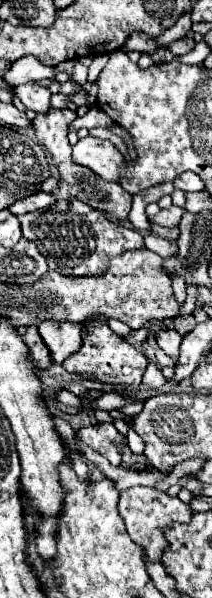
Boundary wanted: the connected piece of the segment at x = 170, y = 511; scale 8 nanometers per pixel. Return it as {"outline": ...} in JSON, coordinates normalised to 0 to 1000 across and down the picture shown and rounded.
{"outline":[[[642,813],[642,816],[613,816],[613,819],[566,826],[566,863],[594,876],[594,886],[604,886],[613,900],[651,913],[670,913],[689,936],[755,940],[764,936],[764,920],[783,920],[783,896],[764,893],[764,886],[783,880],[802,880],[802,873],[868,873],[868,876],[896,873],[896,866],[915,863],[915,853],[887,843],[849,839],[840,829],[802,833],[783,823],[755,823],[736,816]]]}

